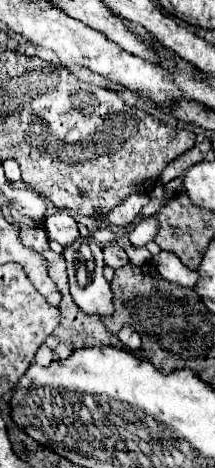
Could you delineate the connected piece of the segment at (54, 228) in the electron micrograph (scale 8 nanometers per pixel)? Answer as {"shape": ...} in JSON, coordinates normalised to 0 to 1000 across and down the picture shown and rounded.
{"shape":[[[270,449],[260,457],[214,466],[214,491],[233,509],[279,517],[288,526],[335,521],[372,500],[363,500],[363,474],[298,449]]]}

